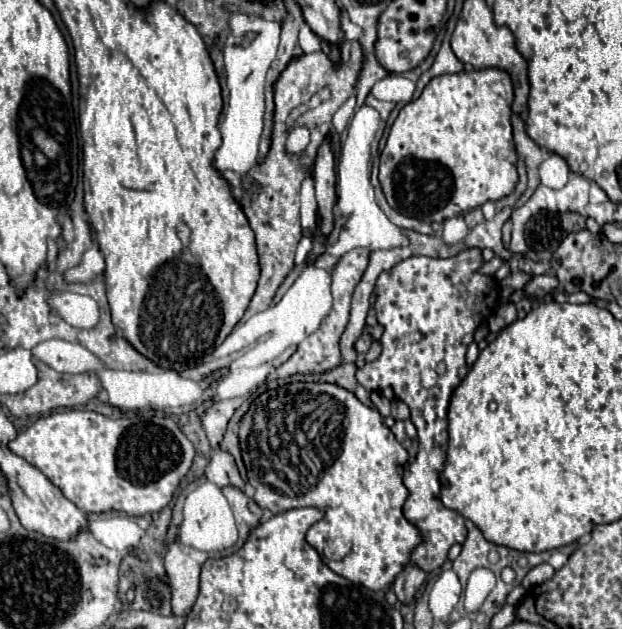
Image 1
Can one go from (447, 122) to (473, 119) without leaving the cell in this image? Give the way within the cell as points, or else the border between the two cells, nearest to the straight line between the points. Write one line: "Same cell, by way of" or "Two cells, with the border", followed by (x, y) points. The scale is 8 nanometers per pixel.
Same cell, by way of (452, 119), (466, 133)

